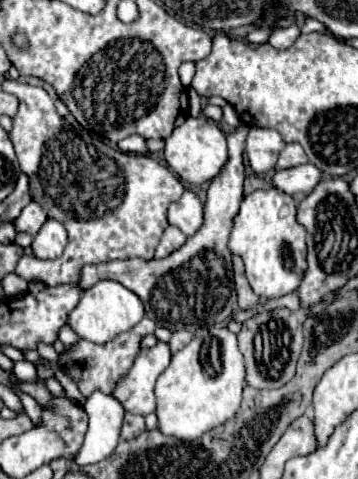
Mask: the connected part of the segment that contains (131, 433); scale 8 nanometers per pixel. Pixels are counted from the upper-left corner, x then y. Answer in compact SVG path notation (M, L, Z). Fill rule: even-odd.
M125 412L125 416L123 416L123 426L121 426L121 436L123 436L125 440L131 440L131 438L137 438L143 430L145 430L145 420L143 420L143 416Z

